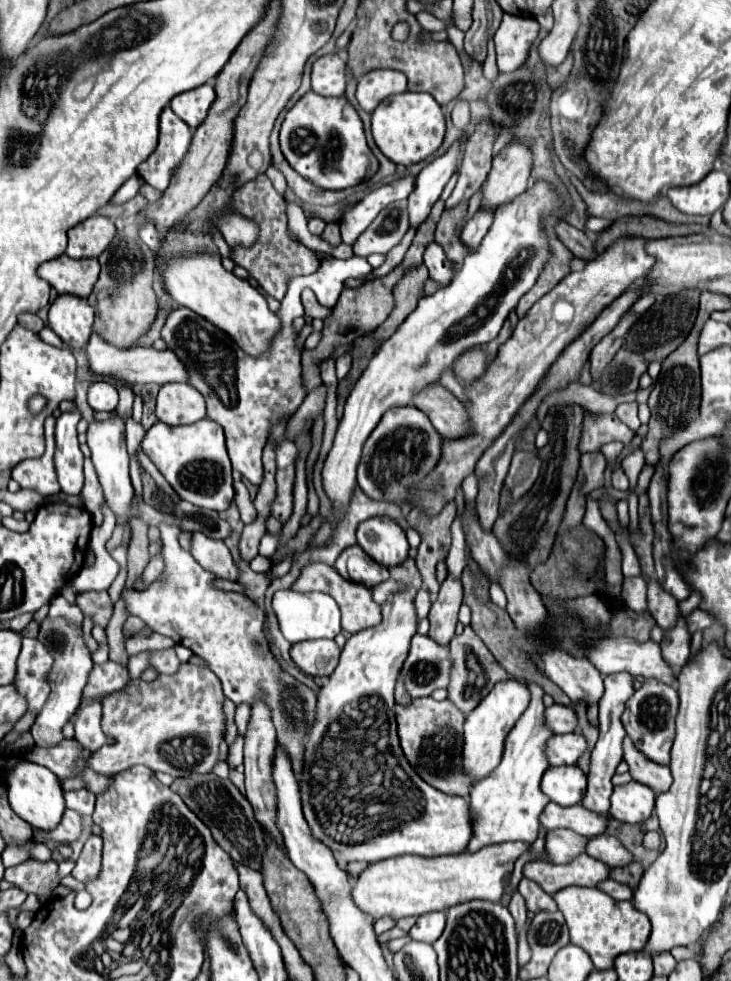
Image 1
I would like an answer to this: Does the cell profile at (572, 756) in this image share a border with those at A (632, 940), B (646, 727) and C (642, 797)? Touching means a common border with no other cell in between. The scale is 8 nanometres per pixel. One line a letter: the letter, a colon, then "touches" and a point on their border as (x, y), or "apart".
A: apart
B: apart
C: apart

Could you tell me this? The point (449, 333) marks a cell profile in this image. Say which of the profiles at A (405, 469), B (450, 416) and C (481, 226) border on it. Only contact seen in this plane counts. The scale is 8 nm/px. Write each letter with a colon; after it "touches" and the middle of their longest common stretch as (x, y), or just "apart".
A: touches (369, 436)
B: touches (421, 388)
C: touches (487, 229)

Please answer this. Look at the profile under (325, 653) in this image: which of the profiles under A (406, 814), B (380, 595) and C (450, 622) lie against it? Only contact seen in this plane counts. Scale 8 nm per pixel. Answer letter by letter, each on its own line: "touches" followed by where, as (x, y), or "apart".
A: touches (335, 667)
B: apart
C: apart

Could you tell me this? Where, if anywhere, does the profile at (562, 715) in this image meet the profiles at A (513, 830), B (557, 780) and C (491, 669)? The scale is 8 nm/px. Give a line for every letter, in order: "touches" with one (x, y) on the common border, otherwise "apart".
A: touches (544, 724)
B: apart
C: apart

